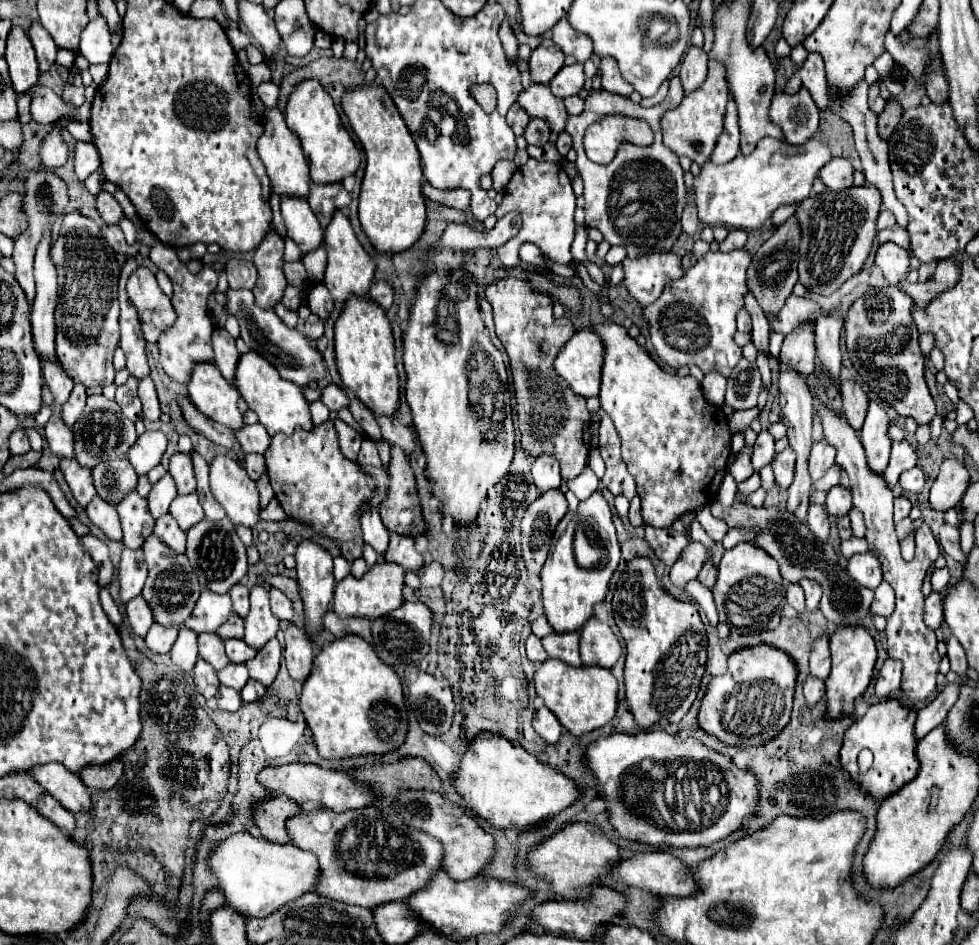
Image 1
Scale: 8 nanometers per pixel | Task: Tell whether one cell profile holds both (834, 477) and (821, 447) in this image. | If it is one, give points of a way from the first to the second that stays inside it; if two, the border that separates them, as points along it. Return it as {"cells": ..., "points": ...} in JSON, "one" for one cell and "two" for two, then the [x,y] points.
{"cells":"two","points":[[813,483],[816,483],[818,480],[820,480],[820,478],[822,478],[822,476],[824,476],[824,474],[826,474],[826,472],[835,463]]}

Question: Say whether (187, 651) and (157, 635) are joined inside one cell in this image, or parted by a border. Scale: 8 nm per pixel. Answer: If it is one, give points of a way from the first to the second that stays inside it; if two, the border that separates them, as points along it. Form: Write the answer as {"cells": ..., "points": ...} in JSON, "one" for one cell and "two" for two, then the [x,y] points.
{"cells":"two","points":[[169,654],[170,650],[172,649],[172,646],[174,645],[174,642],[176,642],[176,638],[179,634],[179,629]]}

